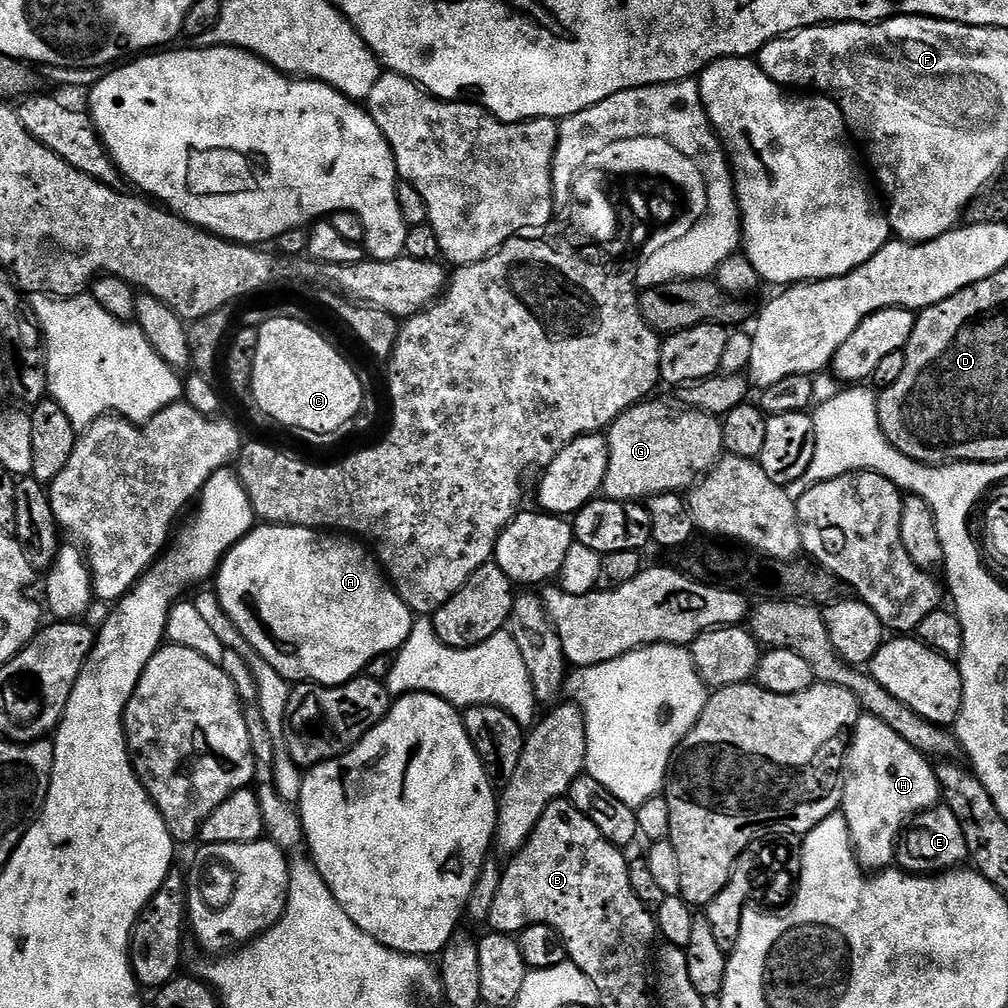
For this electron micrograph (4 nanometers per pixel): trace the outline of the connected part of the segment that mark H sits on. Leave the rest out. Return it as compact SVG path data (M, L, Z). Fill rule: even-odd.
M861 715L848 745L844 793L839 807L846 818L852 849L856 851L860 867L865 870L887 869L895 861L896 842L909 821L927 808L937 807L941 800L933 761L914 750L906 738L898 738L886 722Z

